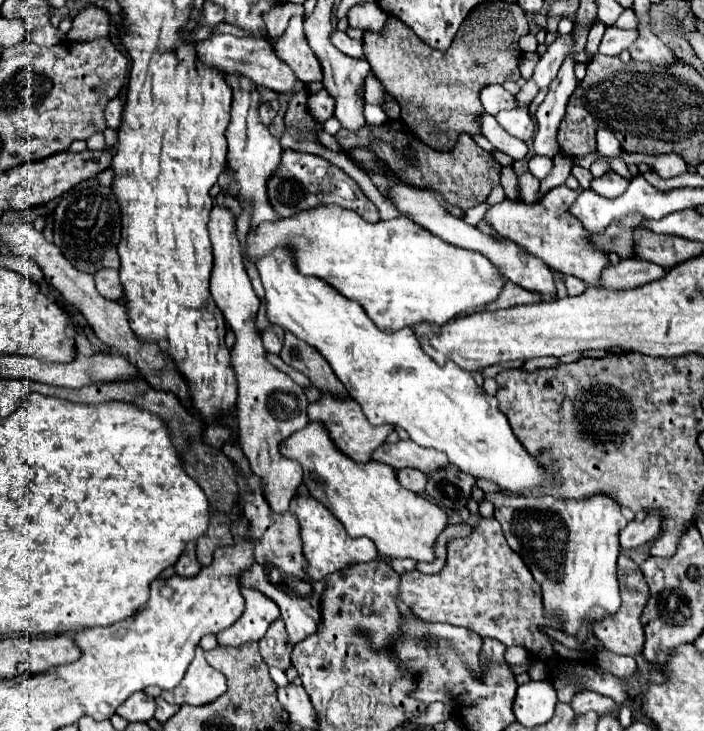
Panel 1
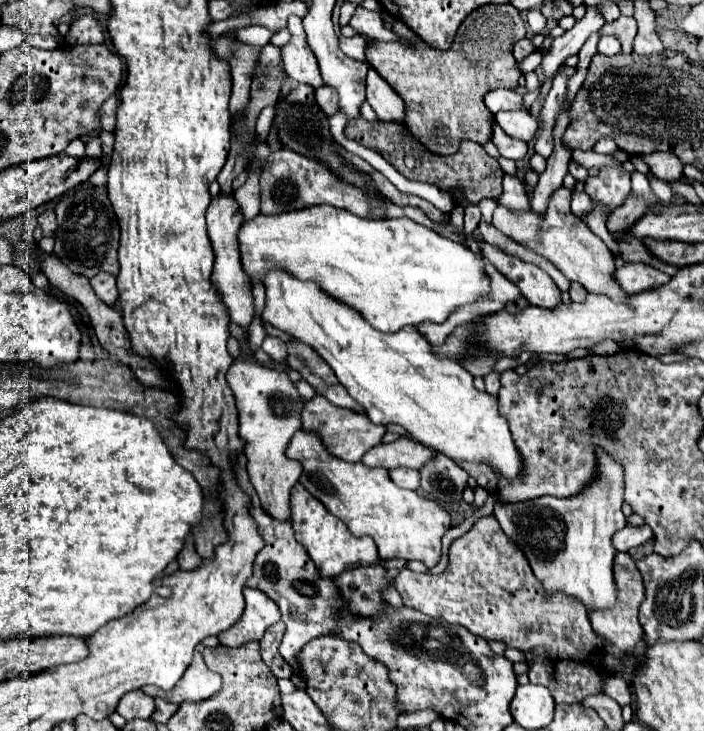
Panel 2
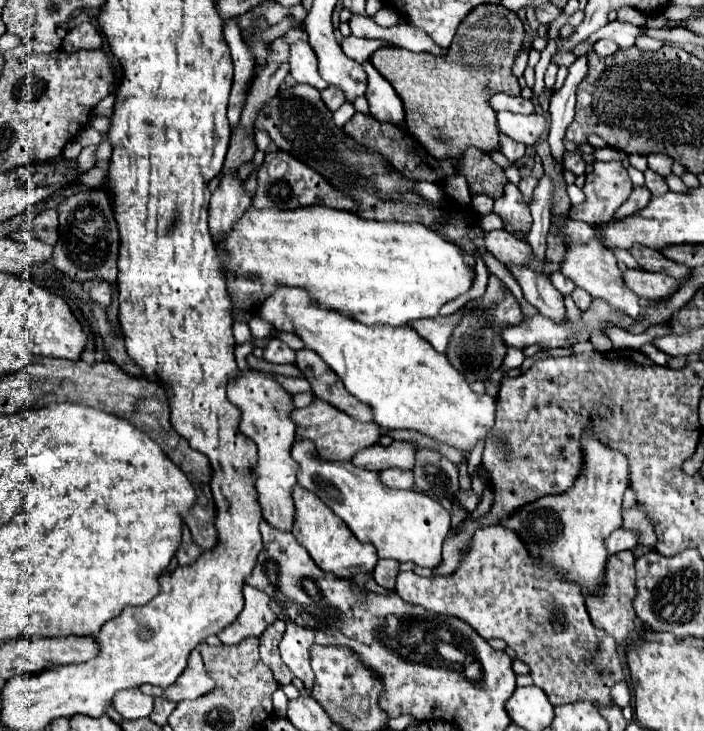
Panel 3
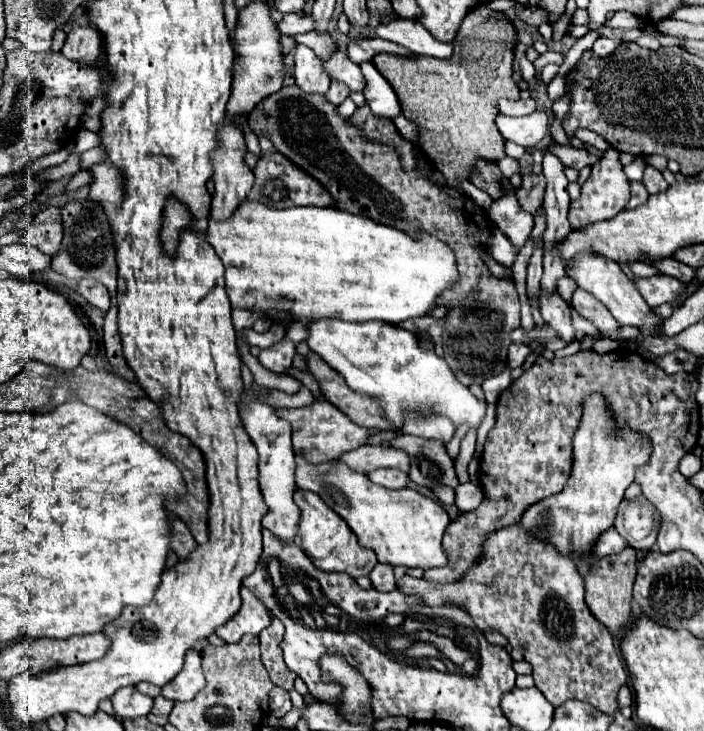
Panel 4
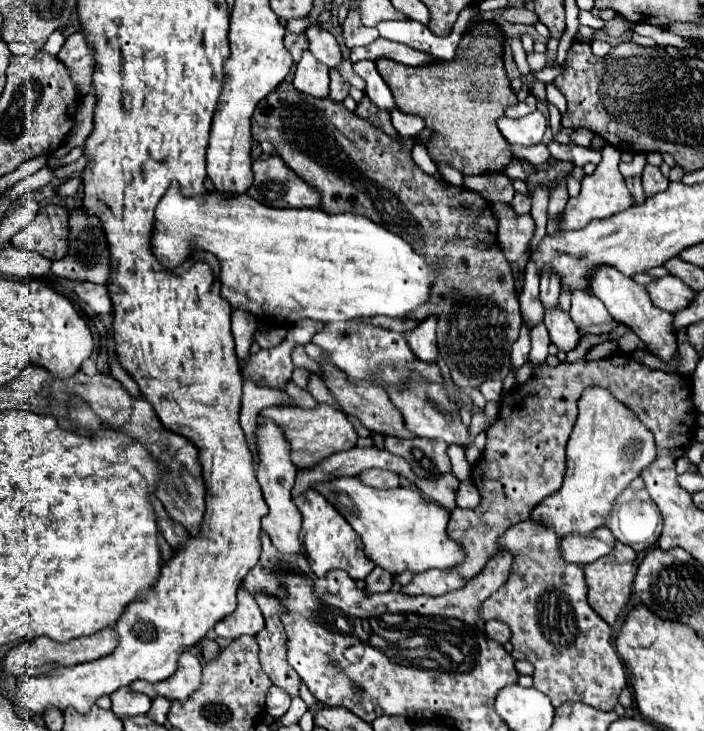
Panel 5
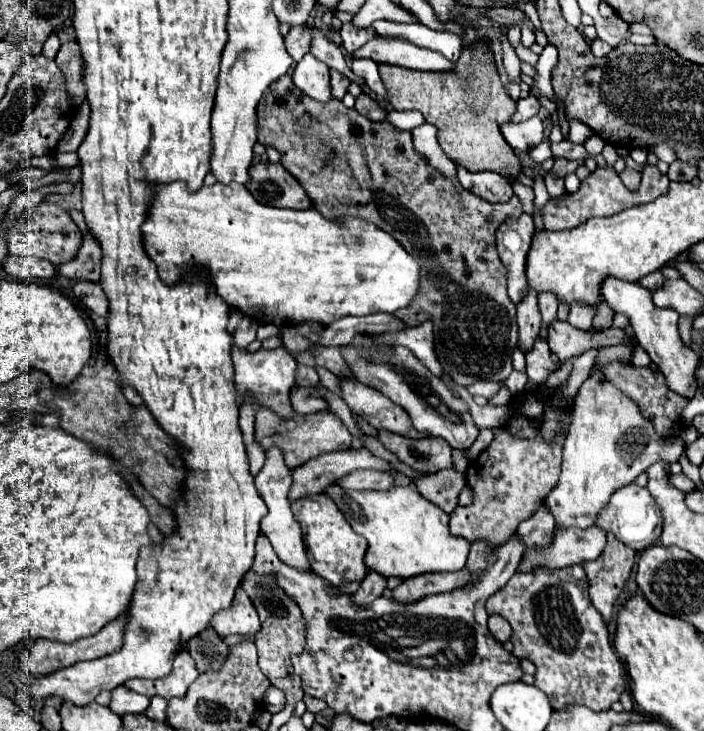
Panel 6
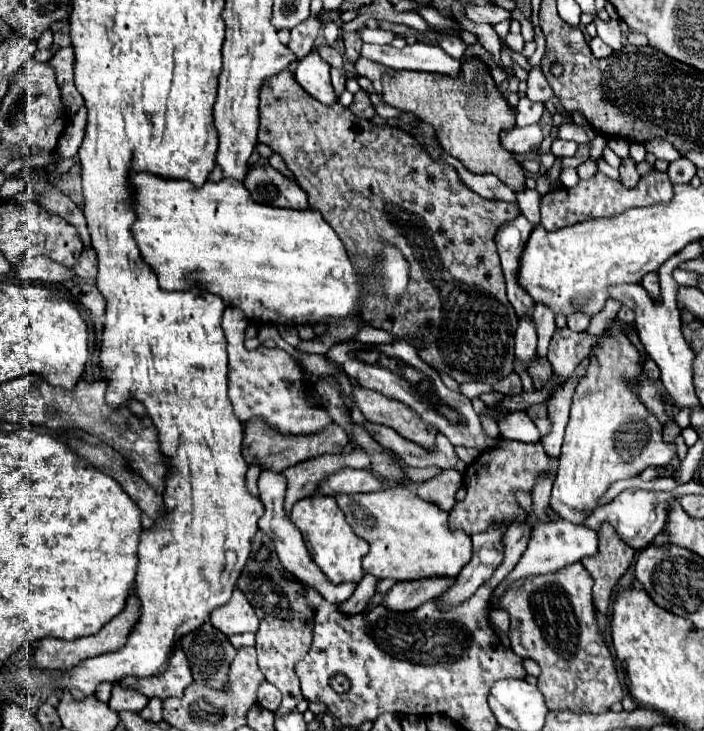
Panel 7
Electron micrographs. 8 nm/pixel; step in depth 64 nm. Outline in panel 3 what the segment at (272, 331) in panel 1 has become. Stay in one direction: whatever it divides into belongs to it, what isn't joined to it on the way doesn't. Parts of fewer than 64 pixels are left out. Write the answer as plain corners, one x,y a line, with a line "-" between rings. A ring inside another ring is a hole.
270,338
270,342
264,348
264,360
274,364
292,364
294,362
294,350
288,348
278,338

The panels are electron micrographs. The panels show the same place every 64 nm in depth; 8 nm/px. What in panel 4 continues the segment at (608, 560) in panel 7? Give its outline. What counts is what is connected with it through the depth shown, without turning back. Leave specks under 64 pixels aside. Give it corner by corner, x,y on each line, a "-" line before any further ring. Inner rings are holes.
626,548
620,554
604,556
598,560
598,566
594,566
594,574
586,580
586,604
594,618
602,622
612,634
618,634
632,622
632,610
630,610
630,600
632,600
632,586
636,578
636,550

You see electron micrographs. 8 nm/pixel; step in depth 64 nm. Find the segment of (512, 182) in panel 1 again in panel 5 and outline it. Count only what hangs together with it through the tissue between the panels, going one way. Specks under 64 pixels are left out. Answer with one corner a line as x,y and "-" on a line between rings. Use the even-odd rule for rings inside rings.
498,202
492,206
494,216
498,218
498,244
504,248
508,262
518,262
524,270
528,262
528,246
534,234
534,220
530,214
514,214
508,202

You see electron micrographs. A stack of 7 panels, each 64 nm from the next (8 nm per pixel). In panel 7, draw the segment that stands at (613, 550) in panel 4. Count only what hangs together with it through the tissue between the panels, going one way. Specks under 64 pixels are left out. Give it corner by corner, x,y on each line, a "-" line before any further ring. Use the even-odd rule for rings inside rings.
544,522
536,526
536,532
532,534
526,552
522,554
518,566
508,574
508,578
502,582
502,586
494,592
494,598
498,598
498,594
502,594
502,590
506,590
506,586
512,580
518,578
526,578
530,574
546,574
546,572
556,572
560,568
566,568
574,562
580,562
586,556
594,556
598,552
598,532
588,528
588,526
574,526
570,522

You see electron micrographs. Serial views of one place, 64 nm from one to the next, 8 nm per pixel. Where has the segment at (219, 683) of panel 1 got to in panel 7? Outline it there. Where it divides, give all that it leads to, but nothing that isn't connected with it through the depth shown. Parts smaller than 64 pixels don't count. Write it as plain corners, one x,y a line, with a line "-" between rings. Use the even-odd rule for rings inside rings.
176,648
172,652
166,674
158,674
158,678
124,678
118,684
126,686
126,688
134,688
148,698
158,696
158,698
166,700
170,696
180,698
192,682
194,682
194,676
192,676
192,670
190,670
190,660
184,654
184,650

